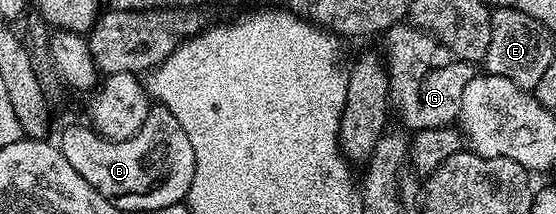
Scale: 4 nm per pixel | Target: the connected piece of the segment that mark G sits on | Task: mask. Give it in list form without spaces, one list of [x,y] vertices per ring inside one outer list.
[[[401,21],[384,33],[385,69],[388,71],[389,98],[411,132],[438,128],[453,124],[460,114],[462,92],[466,84],[476,76],[475,66],[466,61],[449,61],[434,67],[428,65],[428,49],[434,39],[414,25]]]

